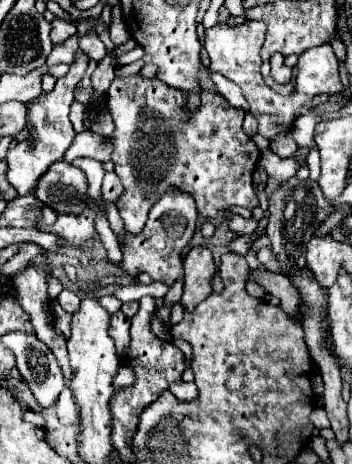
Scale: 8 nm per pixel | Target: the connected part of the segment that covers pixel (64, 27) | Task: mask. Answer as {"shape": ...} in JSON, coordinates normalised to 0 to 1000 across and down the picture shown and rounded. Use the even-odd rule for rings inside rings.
{"shape":[[[151,37],[151,45],[145,45],[145,88],[151,88],[151,97],[190,88],[213,71],[219,71],[219,58],[207,50],[168,41],[168,37]]]}

